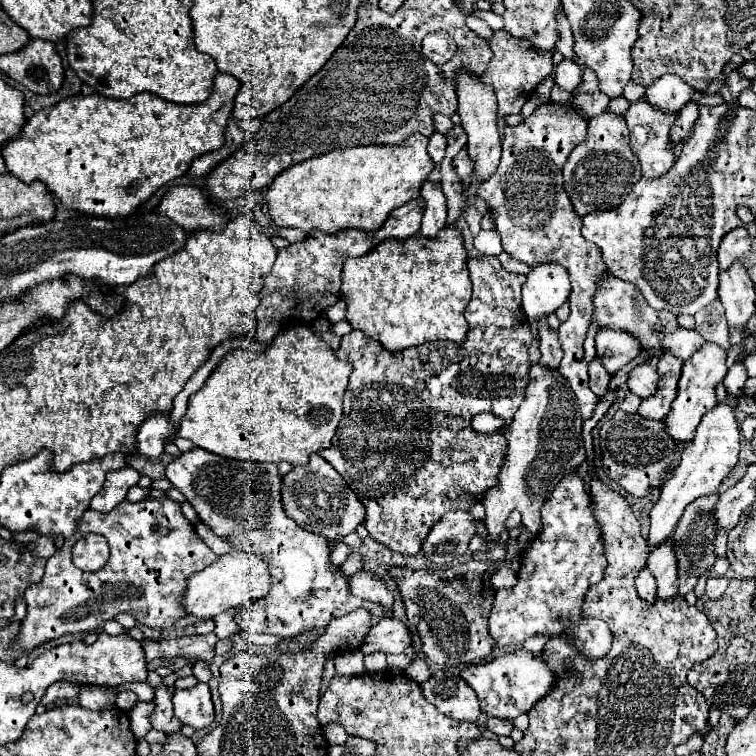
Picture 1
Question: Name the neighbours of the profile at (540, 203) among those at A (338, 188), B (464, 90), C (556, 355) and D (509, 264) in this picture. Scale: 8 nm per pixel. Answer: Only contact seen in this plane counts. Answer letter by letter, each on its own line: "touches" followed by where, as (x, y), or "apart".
A: apart
B: touches (498, 162)
C: touches (561, 348)
D: touches (517, 259)

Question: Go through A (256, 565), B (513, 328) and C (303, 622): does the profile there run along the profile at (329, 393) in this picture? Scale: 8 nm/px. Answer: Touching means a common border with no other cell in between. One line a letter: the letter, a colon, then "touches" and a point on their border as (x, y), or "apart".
A: apart
B: touches (342, 399)
C: touches (234, 458)

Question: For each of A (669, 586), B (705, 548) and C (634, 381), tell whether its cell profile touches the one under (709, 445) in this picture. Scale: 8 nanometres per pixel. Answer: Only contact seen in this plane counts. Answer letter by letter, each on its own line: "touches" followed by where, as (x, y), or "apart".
A: touches (658, 546)
B: touches (686, 506)
C: apart

